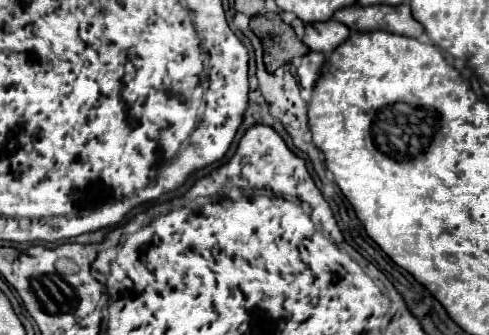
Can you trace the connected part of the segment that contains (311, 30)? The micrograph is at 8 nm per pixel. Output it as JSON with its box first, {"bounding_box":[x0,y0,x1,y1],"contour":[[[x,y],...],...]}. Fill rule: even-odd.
{"bounding_box":[303,20,349,52],"contour":[[[337,20],[327,22],[315,22],[305,24],[305,36],[303,42],[317,52],[333,52],[339,44],[343,44],[349,38],[349,28],[345,24],[339,24]]]}

